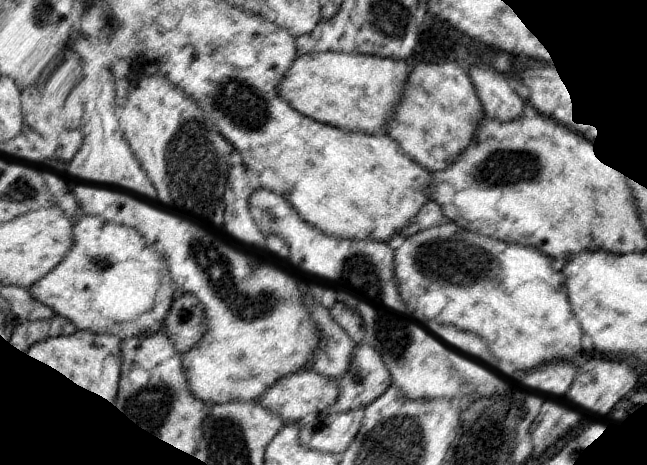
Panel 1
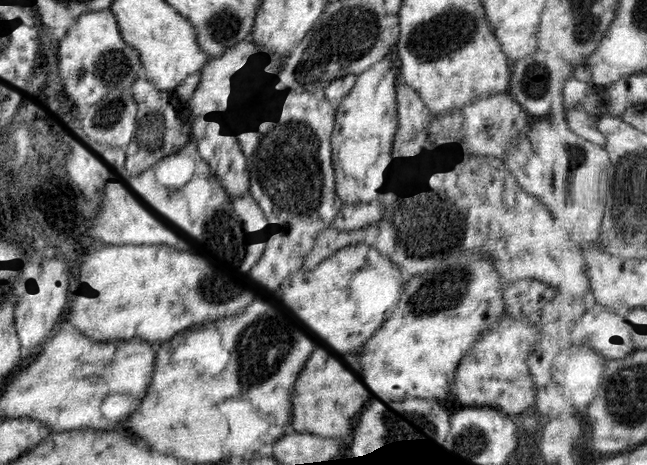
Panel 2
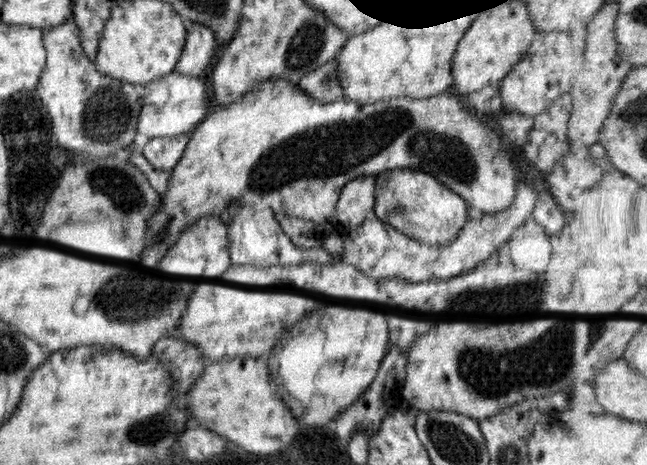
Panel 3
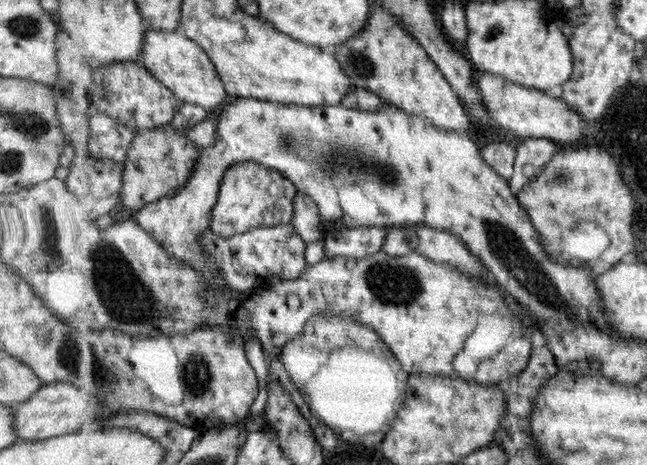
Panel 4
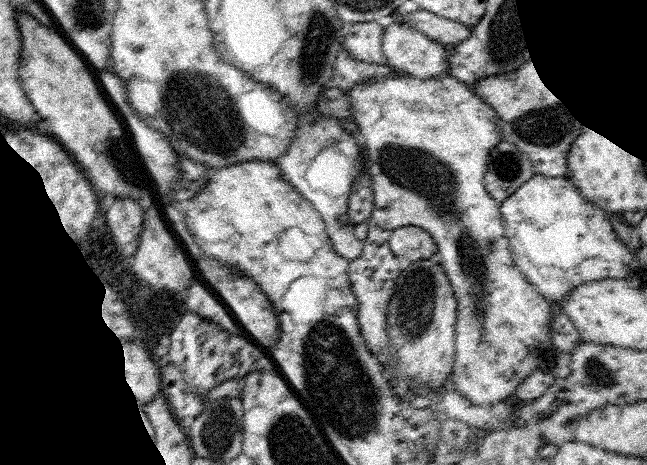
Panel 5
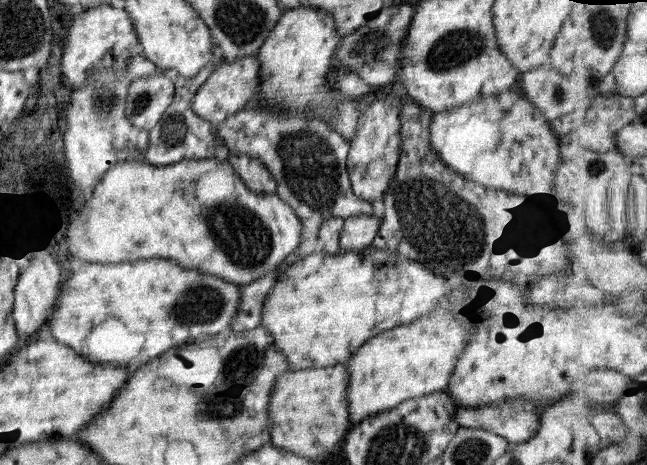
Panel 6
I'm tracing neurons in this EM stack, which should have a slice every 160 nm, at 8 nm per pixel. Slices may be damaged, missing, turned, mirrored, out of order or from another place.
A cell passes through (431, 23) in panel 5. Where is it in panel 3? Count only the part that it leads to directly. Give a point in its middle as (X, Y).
(200, 45)

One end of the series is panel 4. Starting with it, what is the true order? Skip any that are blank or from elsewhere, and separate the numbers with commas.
4, 3, 5, 1, 6, 2

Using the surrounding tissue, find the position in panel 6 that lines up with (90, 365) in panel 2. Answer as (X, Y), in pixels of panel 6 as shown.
(89, 376)

